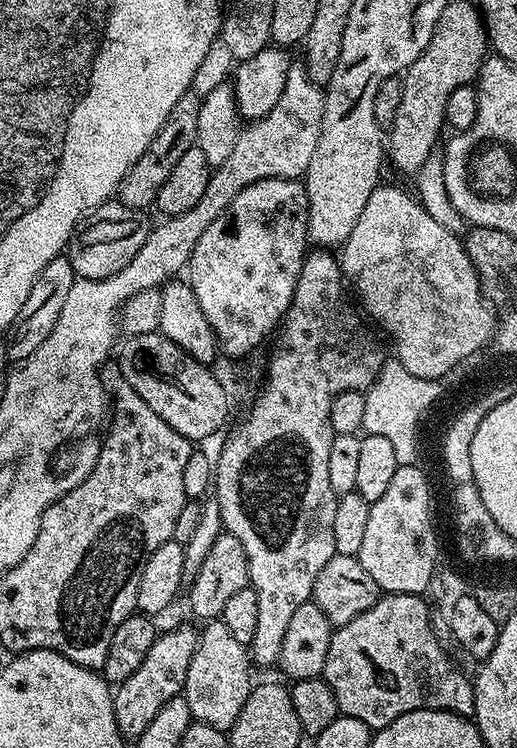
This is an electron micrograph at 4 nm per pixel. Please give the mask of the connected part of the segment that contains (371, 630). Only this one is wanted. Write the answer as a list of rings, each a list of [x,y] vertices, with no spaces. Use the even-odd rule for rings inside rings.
[[[389,592],[381,595],[376,600],[374,606],[370,606],[370,610],[366,610],[362,614],[358,614],[358,618],[354,618],[350,622],[339,625],[333,631],[330,638],[330,650],[326,650],[326,666],[322,673],[322,679],[330,686],[330,690],[334,690],[334,698],[338,702],[341,713],[350,718],[358,718],[358,722],[366,722],[366,726],[370,726],[373,730],[379,730],[390,726],[390,722],[394,722],[394,718],[402,718],[402,714],[406,714],[410,710],[422,710],[429,708],[430,710],[442,710],[443,712],[457,712],[459,716],[471,717],[474,713],[474,690],[472,689],[473,681],[464,677],[464,672],[444,653],[444,648],[440,645],[440,640],[436,637],[436,632],[432,629],[432,616],[428,613],[429,601],[423,595],[415,596],[414,594],[398,594],[397,592]]]

